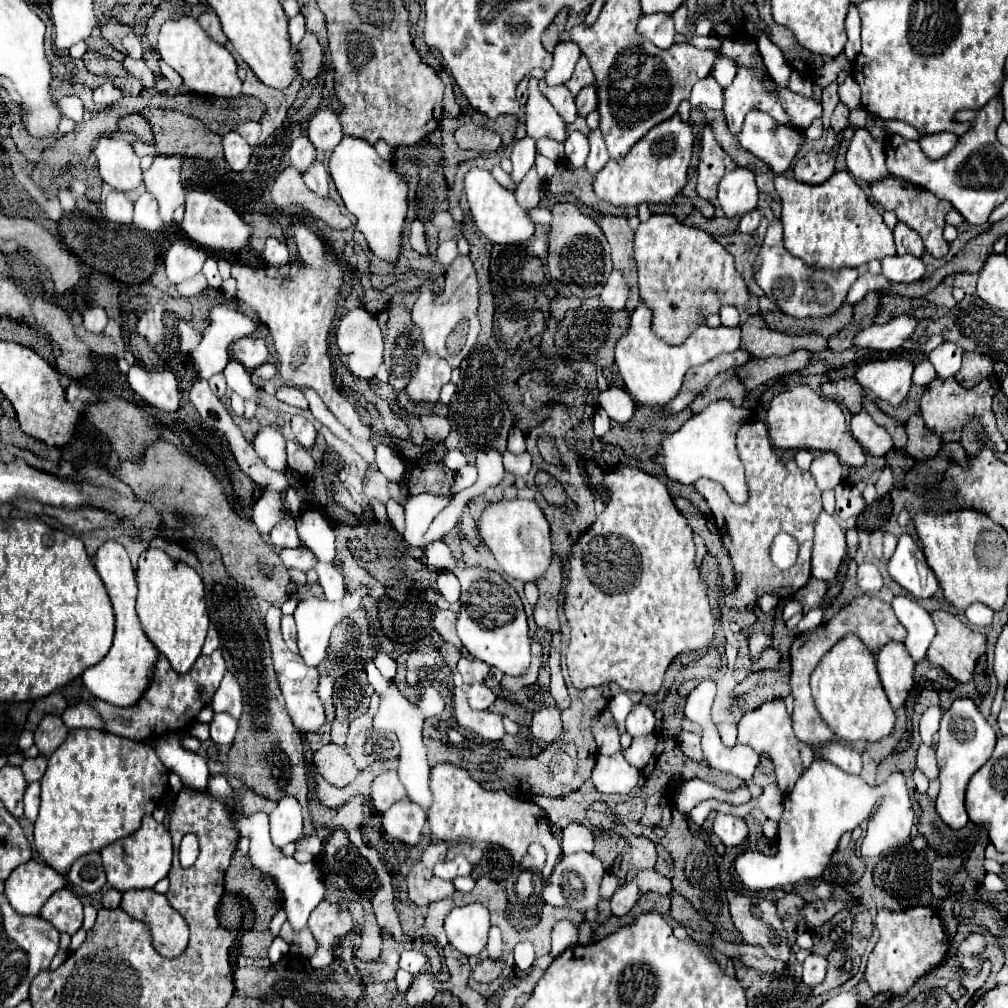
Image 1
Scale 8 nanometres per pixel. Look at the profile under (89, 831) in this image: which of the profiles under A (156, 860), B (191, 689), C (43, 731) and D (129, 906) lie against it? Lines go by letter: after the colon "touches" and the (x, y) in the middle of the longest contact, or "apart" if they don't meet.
A: touches (128, 834)
B: touches (123, 736)
C: touches (59, 745)
D: apart

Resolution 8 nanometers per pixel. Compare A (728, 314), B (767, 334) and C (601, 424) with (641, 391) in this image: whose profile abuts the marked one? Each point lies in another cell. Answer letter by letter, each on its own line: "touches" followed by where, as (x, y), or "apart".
A: touches (730, 327)
B: touches (740, 336)
C: apart

